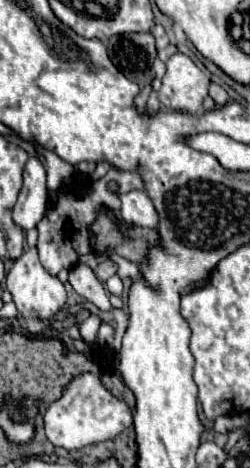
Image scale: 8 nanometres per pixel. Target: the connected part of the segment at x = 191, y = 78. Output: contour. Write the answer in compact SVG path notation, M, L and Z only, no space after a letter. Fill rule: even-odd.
M176 53L166 63L158 99L168 109L198 113L208 95L208 85L210 79L194 65L194 61L184 53Z

